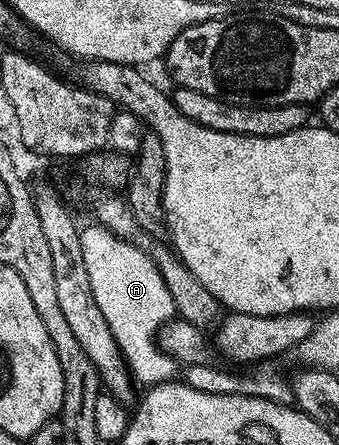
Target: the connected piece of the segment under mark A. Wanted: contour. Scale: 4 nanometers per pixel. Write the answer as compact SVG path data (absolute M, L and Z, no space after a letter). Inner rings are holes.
M99 223L83 226L80 229L82 243L82 259L86 259L86 272L90 274L90 291L94 291L94 299L102 311L103 318L110 325L110 331L122 351L124 361L128 364L128 372L144 387L160 385L177 376L178 362L168 353L160 349L157 333L168 321L177 316L174 299L166 289L166 283L158 271L158 267L145 255L138 246L120 237L114 236L107 227Z

